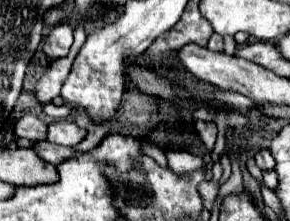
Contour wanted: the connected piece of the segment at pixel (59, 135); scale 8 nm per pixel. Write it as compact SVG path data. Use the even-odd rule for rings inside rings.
M64 119L64 121L54 121L54 123L48 125L46 139L52 141L52 143L58 143L58 145L74 147L78 141L82 141L84 135L86 135L86 129Z

